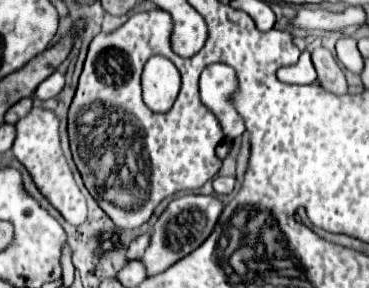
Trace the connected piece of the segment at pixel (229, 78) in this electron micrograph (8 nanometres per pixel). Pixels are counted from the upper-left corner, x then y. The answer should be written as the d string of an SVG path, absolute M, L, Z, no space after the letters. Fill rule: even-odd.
M228 64L208 66L200 78L200 98L216 114L228 140L244 134L244 120L232 104L232 94L238 88L234 70Z

